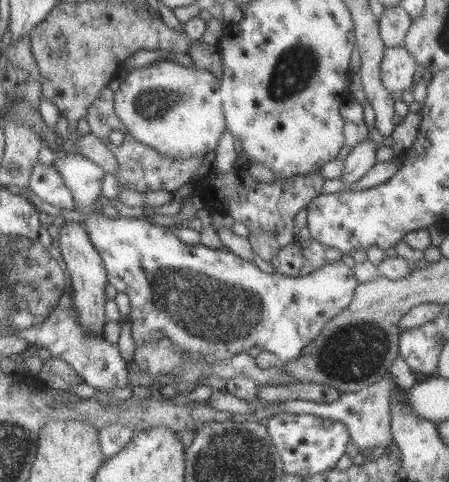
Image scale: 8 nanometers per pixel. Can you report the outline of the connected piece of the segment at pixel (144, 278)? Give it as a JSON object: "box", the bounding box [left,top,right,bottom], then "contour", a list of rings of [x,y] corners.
{"box":[53,145,359,394],"contour":[[[61,145],[60,151],[54,152],[53,165],[72,193],[76,212],[86,216],[82,224],[92,245],[102,257],[107,270],[107,281],[117,292],[125,292],[129,296],[132,309],[128,316],[132,322],[131,334],[135,346],[155,342],[166,336],[175,348],[189,354],[189,363],[170,372],[178,378],[178,382],[173,384],[178,394],[192,392],[202,380],[209,378],[211,364],[232,358],[238,353],[246,353],[254,346],[274,353],[282,363],[296,358],[304,353],[305,346],[320,334],[324,325],[352,302],[359,282],[354,275],[354,269],[343,261],[325,264],[304,276],[286,276],[275,271],[266,273],[228,249],[185,244],[175,236],[171,227],[154,224],[148,216],[105,216],[102,206],[106,201],[101,194],[105,170],[89,158],[67,149],[66,145]]]}

